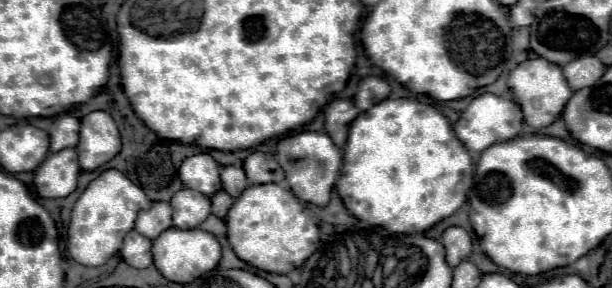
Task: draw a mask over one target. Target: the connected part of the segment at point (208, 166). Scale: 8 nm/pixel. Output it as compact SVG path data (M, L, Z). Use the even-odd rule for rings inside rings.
M207 153L191 155L187 157L179 167L179 179L185 187L191 187L207 197L211 197L215 191L221 191L221 179L219 179L221 167L215 163L215 159Z

